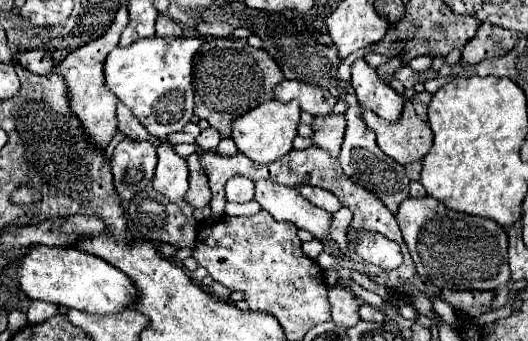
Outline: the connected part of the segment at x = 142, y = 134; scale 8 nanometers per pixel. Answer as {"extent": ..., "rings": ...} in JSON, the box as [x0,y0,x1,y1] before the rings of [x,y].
{"extent":[118,105,162,145],"rings":[[[118,105],[118,131],[120,131],[124,137],[130,137],[130,139],[150,141],[150,143],[154,143],[154,145],[160,145],[160,143],[162,143],[162,139],[152,137],[152,135],[136,121],[136,117],[132,117],[132,113],[128,113],[126,105]]]}

